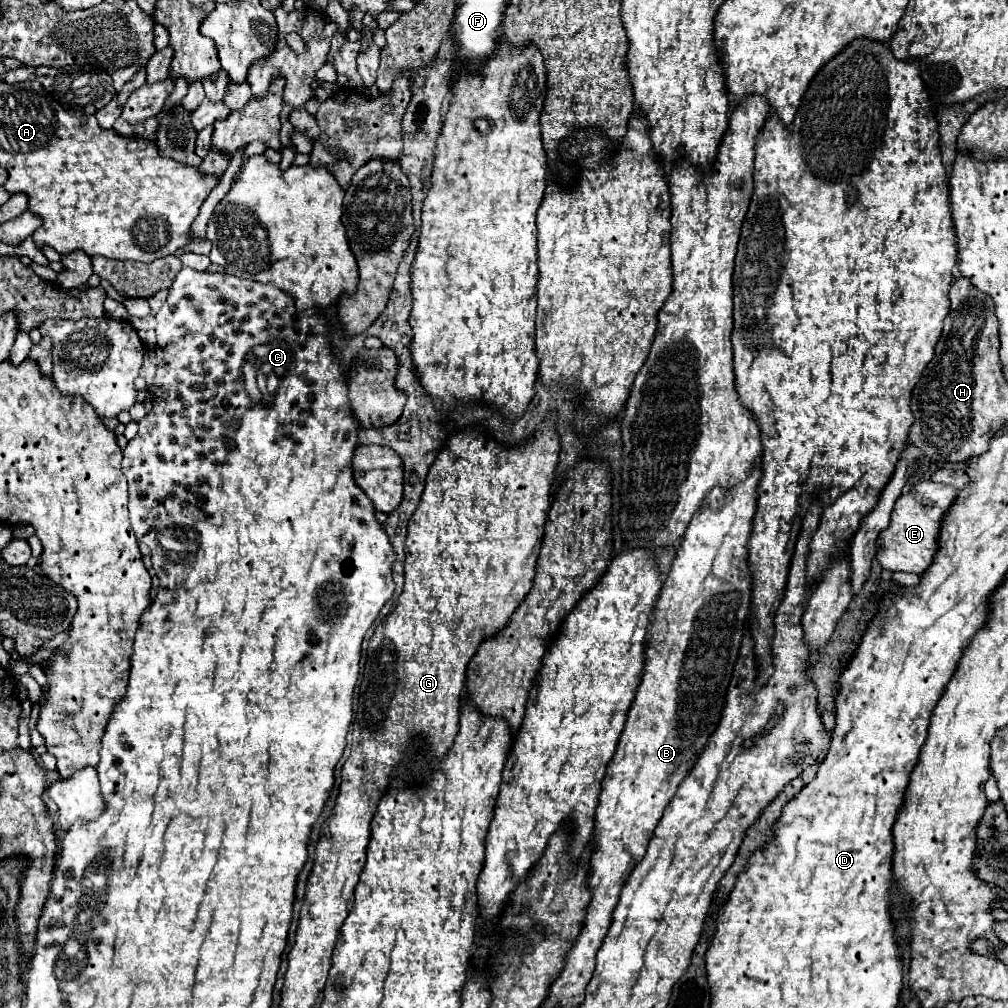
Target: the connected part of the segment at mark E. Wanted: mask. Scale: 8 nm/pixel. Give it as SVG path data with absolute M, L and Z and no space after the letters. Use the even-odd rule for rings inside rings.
M917 480L913 486L905 488L903 496L895 502L889 526L877 538L877 562L891 572L913 572L921 576L939 552L941 524L957 494L957 488L935 484L931 480Z

